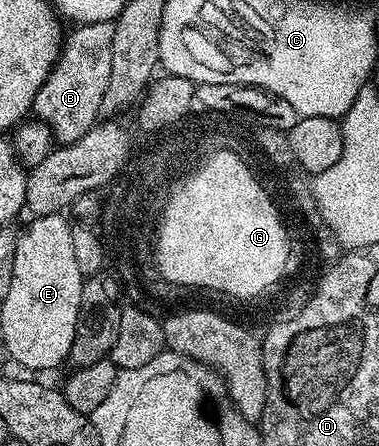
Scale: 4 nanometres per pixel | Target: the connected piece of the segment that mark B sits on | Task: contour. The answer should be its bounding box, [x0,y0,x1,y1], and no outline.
[32,21,115,145]

